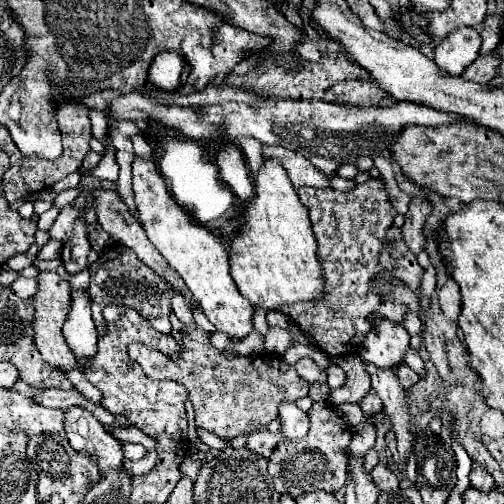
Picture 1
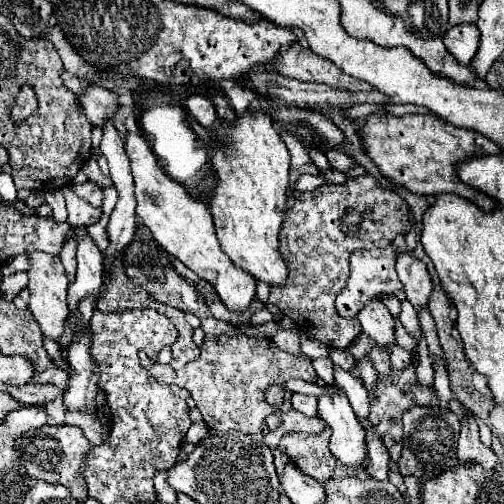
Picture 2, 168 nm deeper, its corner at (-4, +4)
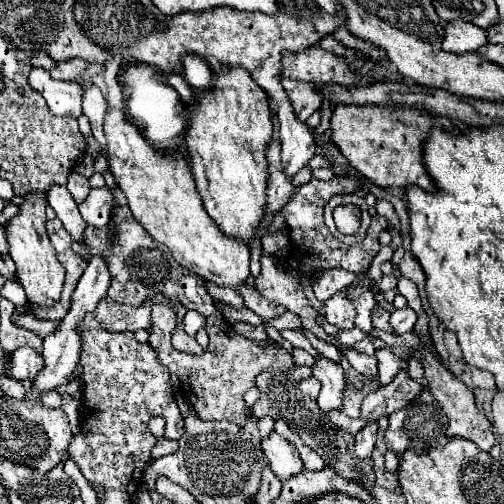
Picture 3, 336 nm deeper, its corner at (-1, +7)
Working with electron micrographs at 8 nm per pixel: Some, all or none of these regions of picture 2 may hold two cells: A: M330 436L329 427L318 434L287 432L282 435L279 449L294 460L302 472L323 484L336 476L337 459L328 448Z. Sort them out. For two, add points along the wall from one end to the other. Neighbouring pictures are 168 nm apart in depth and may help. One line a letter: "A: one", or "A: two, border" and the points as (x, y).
A: one

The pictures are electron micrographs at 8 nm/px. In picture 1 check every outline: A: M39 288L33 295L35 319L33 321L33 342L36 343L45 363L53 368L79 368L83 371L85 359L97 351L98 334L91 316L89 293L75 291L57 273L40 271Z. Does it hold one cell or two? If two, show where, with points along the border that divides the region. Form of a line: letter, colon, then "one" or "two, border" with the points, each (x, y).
A: two, border (72, 289), (71, 304), (62, 332), (79, 367)

